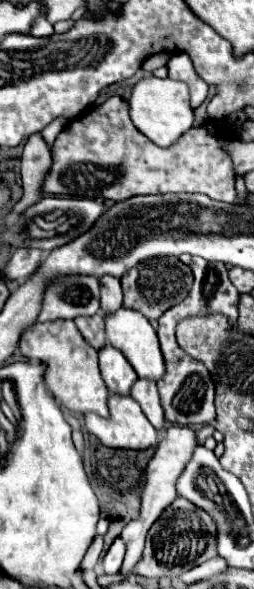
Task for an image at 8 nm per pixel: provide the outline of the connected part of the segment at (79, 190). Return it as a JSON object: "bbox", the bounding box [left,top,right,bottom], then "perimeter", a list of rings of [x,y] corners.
{"bbox":[43,94,237,204],"perimeter":[[[115,94],[61,130],[53,144],[53,166],[43,190],[53,196],[115,202],[137,194],[203,192],[215,200],[237,204],[233,160],[221,144],[225,132],[229,134],[229,130],[221,130],[221,124],[207,122],[187,130],[179,144],[159,148],[135,128],[129,116],[129,102]]]}

